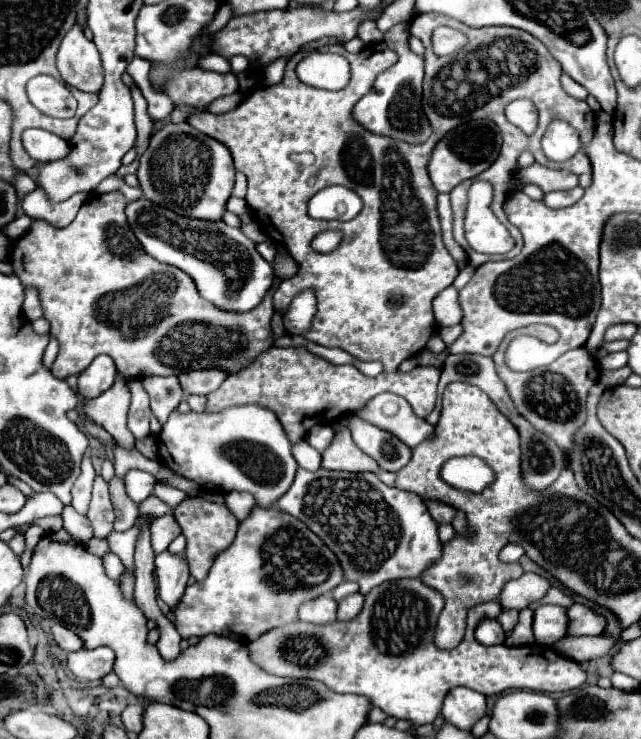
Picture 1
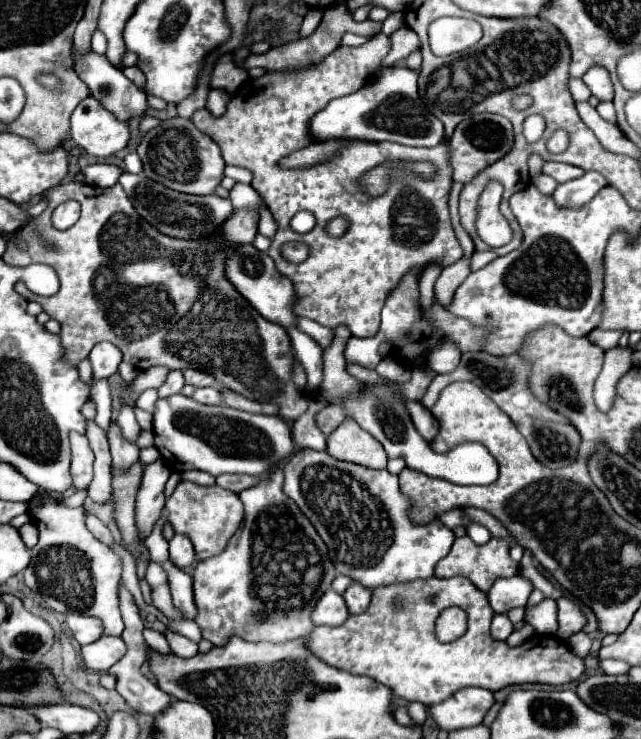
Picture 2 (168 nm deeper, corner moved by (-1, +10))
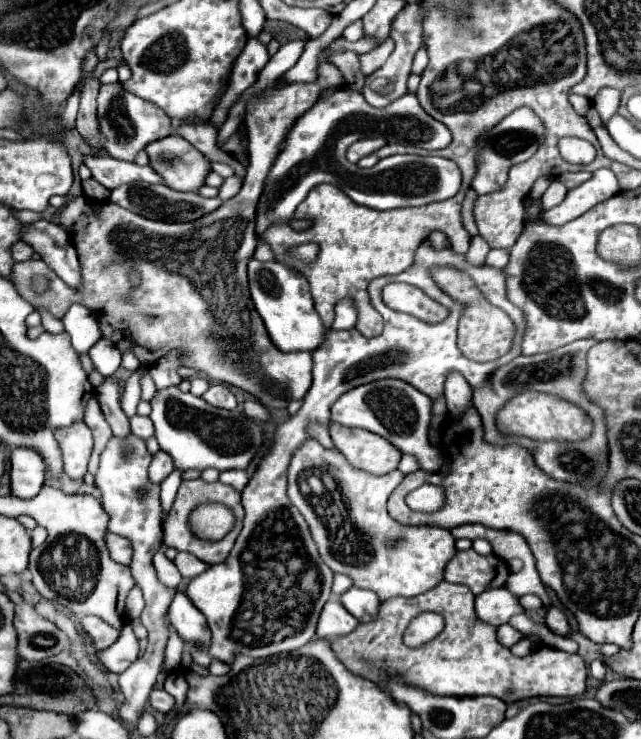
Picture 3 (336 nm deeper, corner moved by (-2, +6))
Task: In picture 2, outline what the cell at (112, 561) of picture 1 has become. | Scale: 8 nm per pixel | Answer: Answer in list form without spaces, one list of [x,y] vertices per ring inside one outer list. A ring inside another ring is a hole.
[[[121,586],[121,592],[119,592],[119,598],[121,598],[121,614],[123,614],[123,622],[125,622],[125,630],[121,634],[121,638],[125,640],[127,644],[127,654],[109,670],[109,674],[115,676],[117,680],[117,692],[127,700],[127,704],[139,712],[139,714],[159,714],[163,712],[169,704],[171,704],[171,698],[169,694],[165,694],[157,684],[153,684],[151,680],[147,680],[143,674],[141,674],[141,666],[147,658],[147,644],[145,644],[145,638],[143,638],[143,628],[145,624],[141,622],[139,614],[137,614],[137,604],[133,600],[133,596],[127,592],[125,586]]]

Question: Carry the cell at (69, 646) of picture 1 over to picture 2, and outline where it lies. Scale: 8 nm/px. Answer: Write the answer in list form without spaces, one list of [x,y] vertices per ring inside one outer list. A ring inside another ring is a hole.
[[[67,616],[67,626],[81,646],[91,644],[103,636],[103,624],[95,616]]]

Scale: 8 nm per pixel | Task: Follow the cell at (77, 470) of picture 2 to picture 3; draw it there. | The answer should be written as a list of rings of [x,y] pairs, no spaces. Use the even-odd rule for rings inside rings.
[[[76,422],[70,428],[58,428],[54,434],[62,448],[64,472],[74,480],[82,480],[94,448],[90,428],[84,422]]]

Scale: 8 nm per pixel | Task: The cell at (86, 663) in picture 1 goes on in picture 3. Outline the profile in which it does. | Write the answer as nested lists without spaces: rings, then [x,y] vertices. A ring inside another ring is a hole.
[[[130,626],[122,628],[120,638],[112,646],[98,652],[100,664],[114,674],[124,672],[136,658],[138,658],[138,638],[134,636]]]

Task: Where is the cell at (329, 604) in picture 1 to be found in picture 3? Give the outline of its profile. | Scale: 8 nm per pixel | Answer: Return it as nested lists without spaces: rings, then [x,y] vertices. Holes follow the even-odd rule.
[[[330,598],[326,606],[322,608],[320,620],[318,620],[318,638],[334,638],[334,636],[344,636],[350,634],[360,622],[342,606],[338,598]]]

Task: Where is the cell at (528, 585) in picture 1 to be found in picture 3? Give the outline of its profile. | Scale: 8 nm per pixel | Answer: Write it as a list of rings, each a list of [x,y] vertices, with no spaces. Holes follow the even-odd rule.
[[[490,588],[476,596],[476,614],[484,622],[492,626],[506,624],[514,614],[522,614],[522,604],[518,596],[512,594],[508,588]]]

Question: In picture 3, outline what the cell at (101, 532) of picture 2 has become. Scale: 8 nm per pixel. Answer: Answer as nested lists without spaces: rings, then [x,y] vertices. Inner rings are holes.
[[[106,532],[106,546],[110,550],[110,556],[120,562],[120,564],[128,564],[132,560],[132,550],[130,550],[130,542],[122,536],[116,536],[112,532]]]

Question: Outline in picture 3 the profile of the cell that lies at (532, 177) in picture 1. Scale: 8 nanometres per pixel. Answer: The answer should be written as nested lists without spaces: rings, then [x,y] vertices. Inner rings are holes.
[[[566,172],[566,174],[560,174],[558,180],[560,180],[566,188],[574,188],[574,186],[586,182],[590,176],[592,176],[590,172]]]

